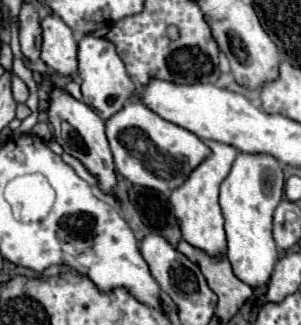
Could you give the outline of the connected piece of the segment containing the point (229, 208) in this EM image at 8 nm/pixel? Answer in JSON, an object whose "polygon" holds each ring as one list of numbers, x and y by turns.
{"polygon":[[237,153,229,175,221,183,221,210,227,233,227,257,235,275,251,287,265,285,277,263,277,245,271,237,271,217,283,197,283,169,273,155]]}

